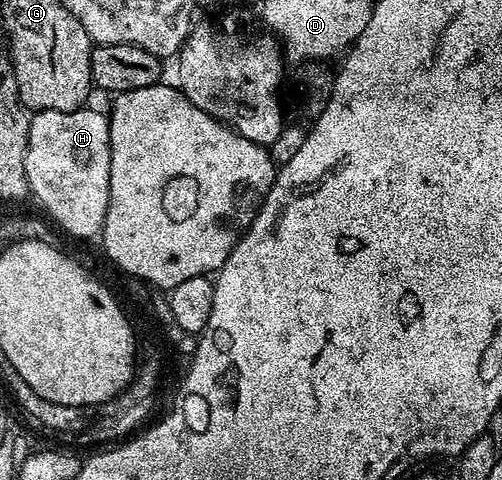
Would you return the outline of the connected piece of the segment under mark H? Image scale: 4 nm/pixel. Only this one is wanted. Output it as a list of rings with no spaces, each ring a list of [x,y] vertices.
[[[86,109],[36,112],[29,121],[25,172],[32,198],[37,198],[45,206],[46,213],[50,215],[48,218],[57,227],[59,225],[67,234],[78,235],[81,239],[89,239],[92,235],[93,238],[100,236],[101,227],[105,224],[107,217],[109,186],[111,185],[108,118]]]

